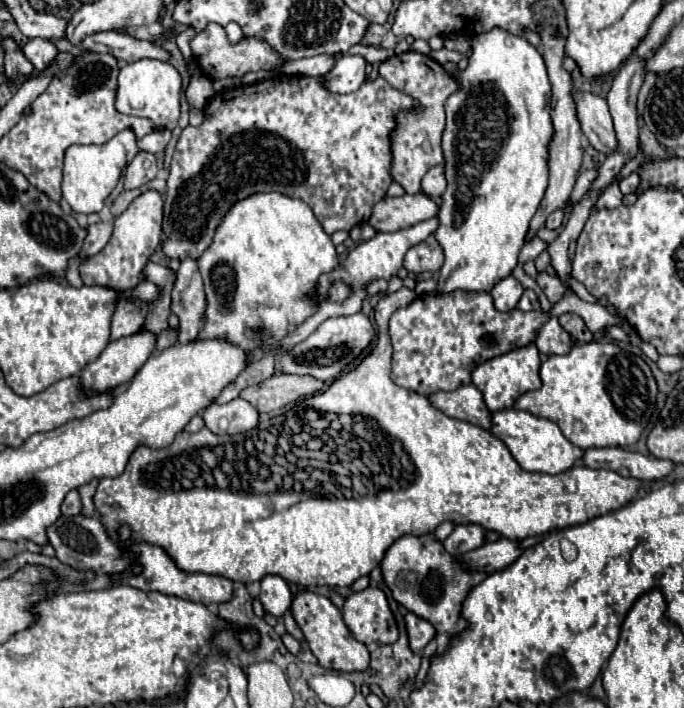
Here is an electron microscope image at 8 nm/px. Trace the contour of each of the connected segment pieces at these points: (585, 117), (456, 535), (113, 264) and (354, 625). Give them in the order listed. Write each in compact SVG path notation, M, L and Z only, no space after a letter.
M573 89L573 101L577 109L577 119L587 141L601 153L609 155L617 147L613 119L609 115L607 101L593 93L579 93Z
M457 525L453 533L443 541L443 547L451 555L467 553L479 545L483 545L483 529L479 525Z
M145 191L141 193L119 217L115 217L113 223L113 233L97 255L89 257L79 265L79 273L85 285L107 285L117 291L125 291L135 287L137 283L143 281L143 267L149 261L151 253L159 247L161 243L161 221L163 221L163 197L159 191Z
M377 587L351 593L343 605L343 621L351 635L365 645L395 643L399 637L397 623L387 605L387 597Z

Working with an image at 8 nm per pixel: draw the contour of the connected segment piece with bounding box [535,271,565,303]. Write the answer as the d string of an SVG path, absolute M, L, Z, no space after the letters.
M541 271L541 273L535 277L535 281L537 281L539 287L543 287L543 293L547 295L547 299L549 299L551 303L559 301L559 299L563 297L563 293L565 293L565 285L563 285L555 275L549 275L549 273Z

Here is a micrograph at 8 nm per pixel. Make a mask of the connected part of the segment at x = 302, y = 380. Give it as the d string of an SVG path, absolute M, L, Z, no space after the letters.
M279 373L257 385L241 391L241 397L249 401L259 413L277 411L289 403L295 403L307 395L315 395L325 389L325 383L313 375L287 375Z

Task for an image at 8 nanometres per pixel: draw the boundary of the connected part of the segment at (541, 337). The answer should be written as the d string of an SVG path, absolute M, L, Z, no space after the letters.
M551 317L537 333L535 345L545 355L565 355L573 347L571 335L559 325L555 317Z

